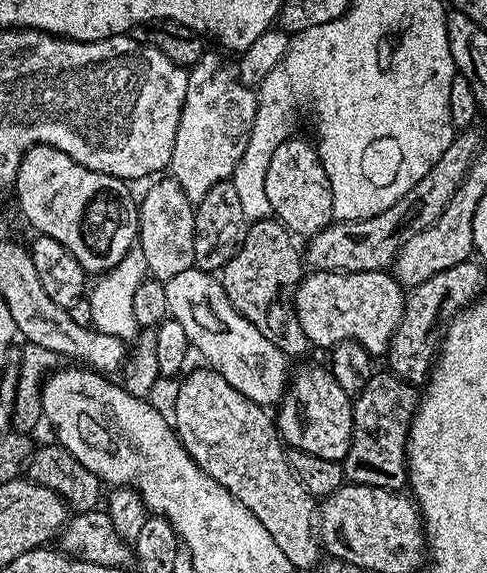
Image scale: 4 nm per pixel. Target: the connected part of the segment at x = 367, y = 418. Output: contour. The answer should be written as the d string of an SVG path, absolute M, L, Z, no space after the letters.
M387 370L377 371L352 400L352 445L343 458L344 475L351 483L400 490L408 483L408 431L416 413L418 392Z

